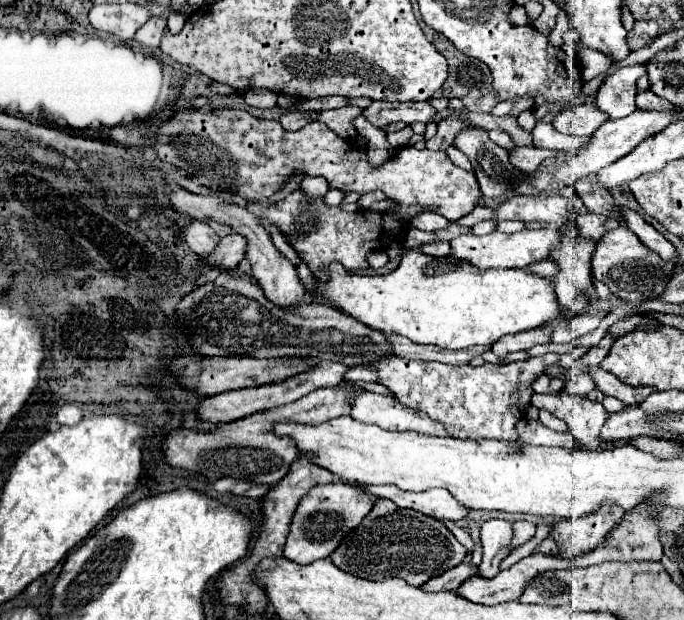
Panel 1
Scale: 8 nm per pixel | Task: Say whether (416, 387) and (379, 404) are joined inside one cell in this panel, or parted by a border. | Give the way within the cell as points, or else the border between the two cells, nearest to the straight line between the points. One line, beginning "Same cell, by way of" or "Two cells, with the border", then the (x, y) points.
Two cells, with the border (394, 398), (406, 408), (414, 409), (429, 417), (430, 420), (438, 421), (438, 424), (442, 424), (442, 428), (446, 431), (446, 436)

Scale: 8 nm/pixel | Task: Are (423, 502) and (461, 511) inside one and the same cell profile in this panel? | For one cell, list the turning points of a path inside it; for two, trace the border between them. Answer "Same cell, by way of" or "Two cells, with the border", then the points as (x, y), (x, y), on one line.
Same cell, by way of (442, 504)

